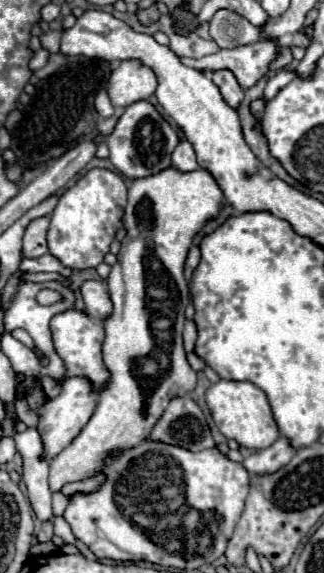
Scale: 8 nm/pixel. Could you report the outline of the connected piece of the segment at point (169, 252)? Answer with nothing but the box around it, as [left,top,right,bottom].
[49,169,223,491]

